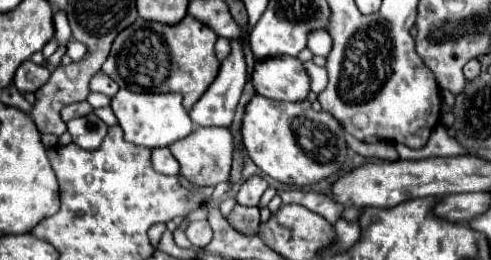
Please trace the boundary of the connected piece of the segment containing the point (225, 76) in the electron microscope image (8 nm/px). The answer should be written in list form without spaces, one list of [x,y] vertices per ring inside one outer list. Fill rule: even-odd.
[[[231,38],[229,42],[231,42],[231,52],[221,62],[219,76],[215,78],[215,82],[209,86],[209,90],[201,96],[201,100],[189,112],[195,126],[225,126],[225,128],[229,128],[235,118],[235,108],[237,108],[239,96],[243,92],[243,86],[247,82],[247,64],[245,64],[245,52],[243,52],[239,38]]]

